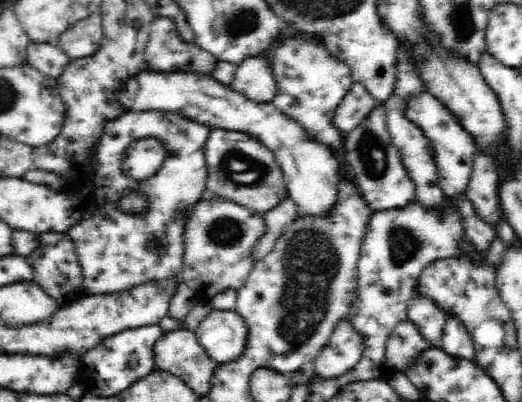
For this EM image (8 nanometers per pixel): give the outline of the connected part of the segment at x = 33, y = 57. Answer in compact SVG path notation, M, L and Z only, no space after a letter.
M33 43L27 47L26 63L44 75L57 78L70 58L55 43Z

